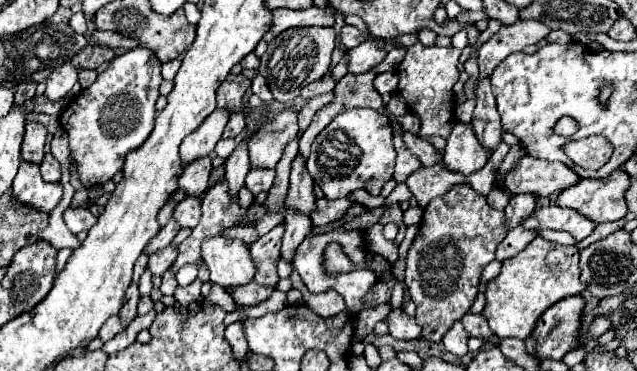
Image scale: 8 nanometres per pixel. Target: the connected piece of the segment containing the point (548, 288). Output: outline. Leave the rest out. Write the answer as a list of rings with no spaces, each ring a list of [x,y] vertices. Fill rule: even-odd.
[[[538,237],[514,259],[508,259],[502,265],[502,273],[488,283],[488,303],[484,309],[484,317],[488,319],[488,325],[494,335],[526,339],[548,307],[552,307],[564,297],[580,295],[584,289],[586,283],[580,281],[578,249],[564,247]]]

